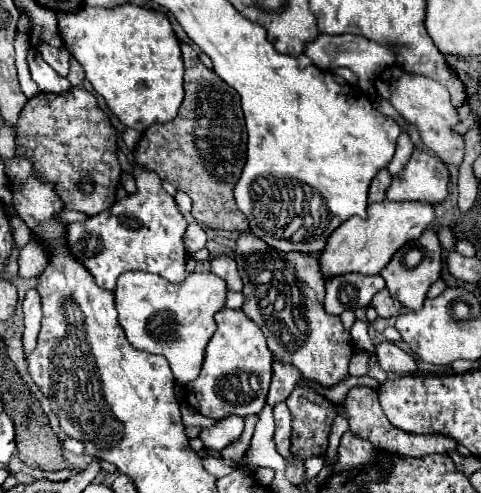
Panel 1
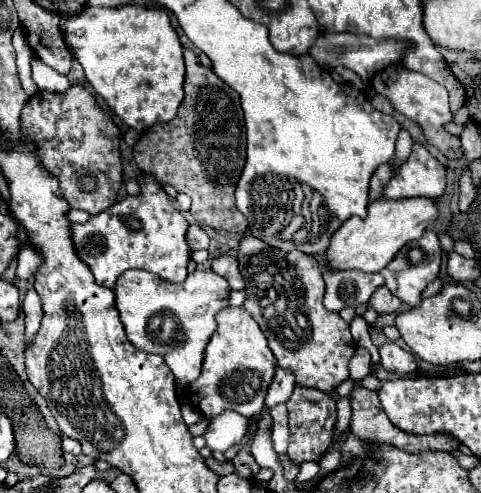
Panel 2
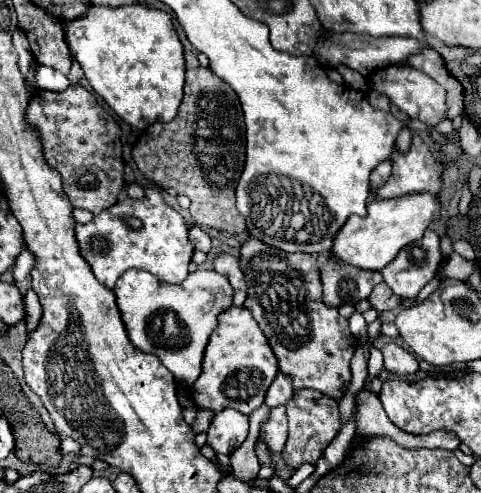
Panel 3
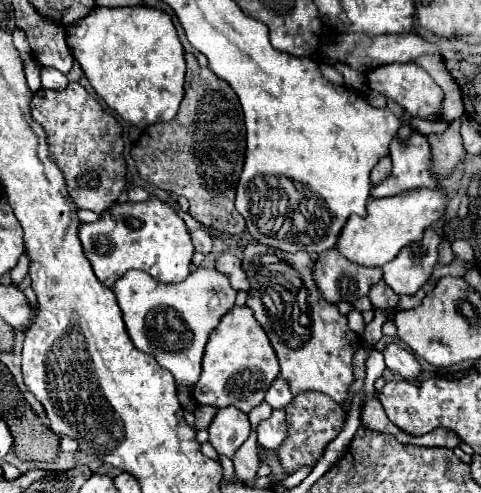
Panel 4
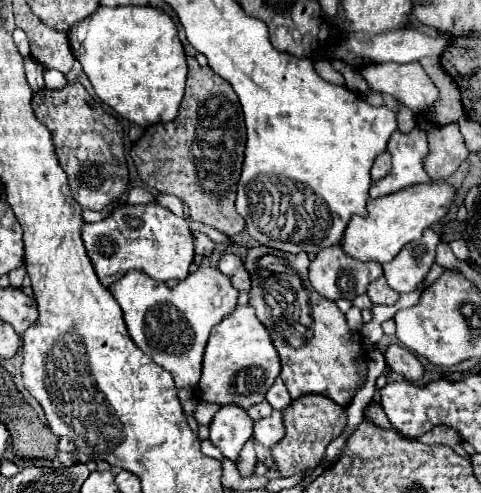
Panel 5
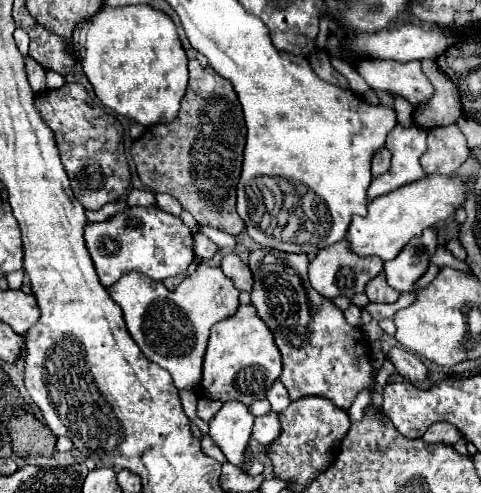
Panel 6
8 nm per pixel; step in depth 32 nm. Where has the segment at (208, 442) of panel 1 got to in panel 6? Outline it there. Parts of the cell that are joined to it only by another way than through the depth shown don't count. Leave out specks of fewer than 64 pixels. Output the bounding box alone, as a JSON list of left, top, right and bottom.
[210,402,254,466]

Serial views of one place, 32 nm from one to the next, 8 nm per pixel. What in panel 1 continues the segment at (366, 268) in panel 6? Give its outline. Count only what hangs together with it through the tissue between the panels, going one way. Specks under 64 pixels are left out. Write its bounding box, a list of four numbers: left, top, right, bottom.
[324,274,386,316]

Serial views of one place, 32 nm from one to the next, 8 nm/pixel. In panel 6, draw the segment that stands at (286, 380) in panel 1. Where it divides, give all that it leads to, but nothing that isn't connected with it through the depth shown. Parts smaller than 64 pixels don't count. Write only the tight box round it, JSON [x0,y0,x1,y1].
[266,380,292,412]

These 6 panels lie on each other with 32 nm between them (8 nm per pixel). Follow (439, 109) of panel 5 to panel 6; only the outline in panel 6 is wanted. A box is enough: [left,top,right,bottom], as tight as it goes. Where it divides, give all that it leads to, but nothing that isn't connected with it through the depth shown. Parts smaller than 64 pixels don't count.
[414,60,462,128]

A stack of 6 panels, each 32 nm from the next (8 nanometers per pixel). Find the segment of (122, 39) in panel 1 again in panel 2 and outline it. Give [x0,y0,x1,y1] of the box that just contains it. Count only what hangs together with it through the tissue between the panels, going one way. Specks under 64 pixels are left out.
[60,4,184,132]

